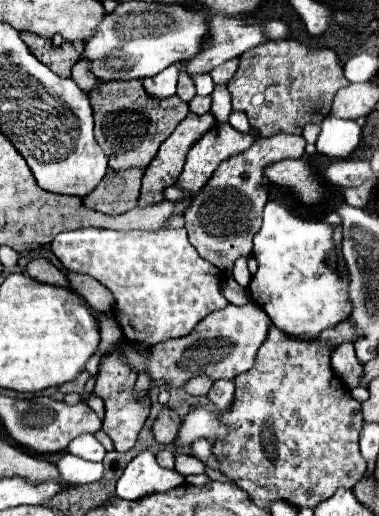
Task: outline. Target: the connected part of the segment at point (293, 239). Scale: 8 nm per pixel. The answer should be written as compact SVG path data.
M271 200L265 206L261 232L253 240L259 270L251 278L249 296L285 334L319 334L323 328L333 328L351 316L349 276L341 274L337 262L329 262L335 254L339 258L333 230L327 222L295 216L279 202Z

